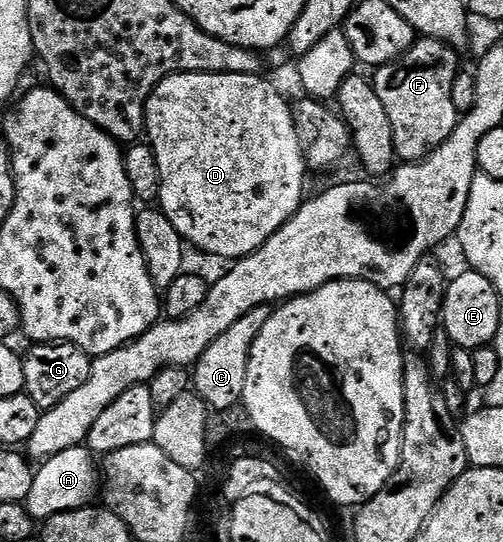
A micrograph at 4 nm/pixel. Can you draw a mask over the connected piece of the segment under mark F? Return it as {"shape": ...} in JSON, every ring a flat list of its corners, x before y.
{"shape":[[418,37,399,59,393,59,391,63,386,63,373,72,372,82,376,97,380,97,384,110,388,113,388,121,392,121,394,153,402,163,415,163,418,159,428,157,428,153,444,145,452,129,456,129,460,113,456,105,452,105,452,81,460,70,458,55,459,52,448,43]]}

